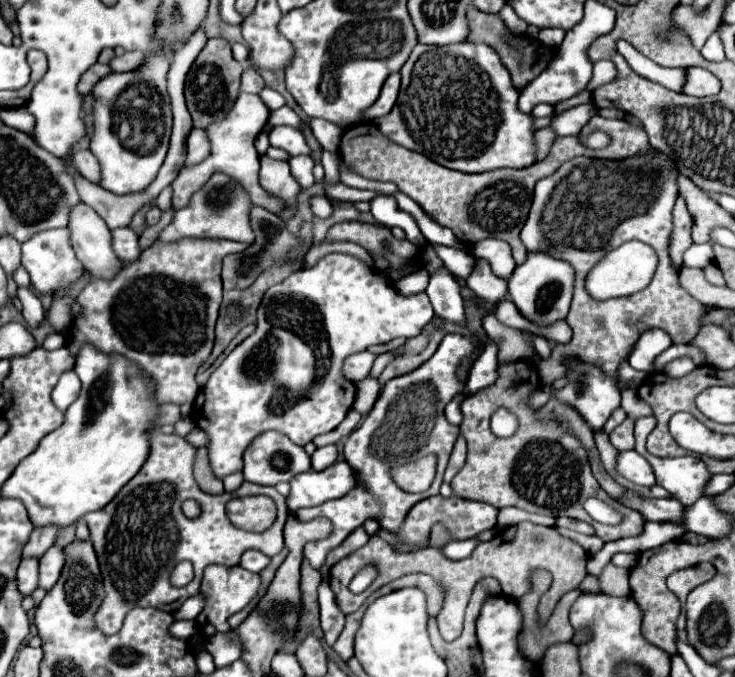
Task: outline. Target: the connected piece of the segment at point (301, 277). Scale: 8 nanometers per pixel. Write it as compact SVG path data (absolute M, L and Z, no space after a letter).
M329 254L313 268L293 272L281 284L271 286L257 310L257 330L227 354L199 390L191 410L191 420L209 438L209 464L215 478L223 480L233 472L241 472L245 448L261 432L277 430L287 434L295 444L305 446L315 436L337 428L355 400L355 384L341 374L343 360L349 354L367 350L373 344L385 344L397 336L413 338L431 318L433 308L425 292L401 296L393 288L393 282L347 254Z

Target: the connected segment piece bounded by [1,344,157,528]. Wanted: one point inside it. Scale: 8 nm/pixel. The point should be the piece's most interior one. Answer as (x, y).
(78, 468)

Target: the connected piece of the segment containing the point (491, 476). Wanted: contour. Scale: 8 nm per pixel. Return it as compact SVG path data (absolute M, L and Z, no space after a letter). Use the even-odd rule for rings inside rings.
M519 360L499 366L499 378L493 384L493 388L485 388L473 396L465 396L467 400L463 400L461 404L463 422L459 428L461 436L467 440L469 452L467 452L467 468L461 468L461 472L451 482L453 494L475 502L487 502L495 508L515 506L545 516L567 516L583 520L595 528L595 534L601 540L607 542L627 536L639 536L645 524L643 516L637 514L635 510L617 504L617 500L609 498L599 488L597 480L591 474L587 454L581 442L575 440L571 432L557 426L555 422L541 422L539 418L535 418L533 410L525 404L527 396L537 386L539 386L537 370L531 368L525 360ZM497 408L507 408L519 420L517 432L509 438L499 438L489 428L491 416L495 414ZM591 496L607 502L609 506L617 506L617 512L621 512L623 516L621 524L607 526L591 520L591 516L583 510L583 502Z

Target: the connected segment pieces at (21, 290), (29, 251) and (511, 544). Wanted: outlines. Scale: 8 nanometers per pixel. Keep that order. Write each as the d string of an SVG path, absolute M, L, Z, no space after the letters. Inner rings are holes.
M19 286L17 288L17 298L21 300L23 316L25 316L27 324L29 326L39 326L45 318L45 310L43 310L39 298L33 294L33 290L29 286Z
M67 228L59 230L45 230L37 236L31 236L23 246L23 266L31 276L31 284L39 292L57 292L61 288L69 288L73 282L77 282L83 274L81 262L75 258L75 252L69 244L69 232Z
M519 522L515 526L509 526L505 530L501 530L497 536L493 536L489 542L479 544L471 556L463 558L463 560L447 560L439 548L427 548L427 550L417 550L411 554L397 554L393 552L393 548L379 536L373 534L369 536L369 542L365 546L361 546L357 552L349 554L347 558L341 558L335 566L333 566L333 592L337 596L337 606L341 608L341 612L351 614L355 612L365 598L375 592L377 588L381 588L383 584L389 584L405 574L411 572L423 572L429 574L441 588L443 588L443 606L437 614L437 624L439 624L439 632L443 636L445 642L453 642L455 638L459 638L461 630L463 630L465 610L473 588L481 578L493 576L501 582L503 592L507 596L523 596L529 590L529 572L535 568L545 568L553 574L553 584L551 588L541 596L539 600L539 620L541 624L545 624L545 620L551 616L557 600L569 592L569 590L577 590L581 580L587 576L585 570L587 564L587 552L571 538L559 534L559 530L551 530L545 526L535 526L531 522ZM365 566L375 566L377 568L377 578L371 582L371 586L361 592L361 594L351 594L349 592L349 582L353 580L353 576L365 568Z

